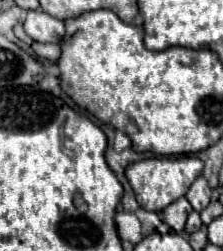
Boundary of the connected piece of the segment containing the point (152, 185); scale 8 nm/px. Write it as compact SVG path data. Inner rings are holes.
M183 155L183 157L151 157L143 161L135 161L125 169L125 177L129 185L135 191L135 197L139 205L147 211L161 213L167 205L183 197L189 189L189 185L201 175L201 159L195 155Z

